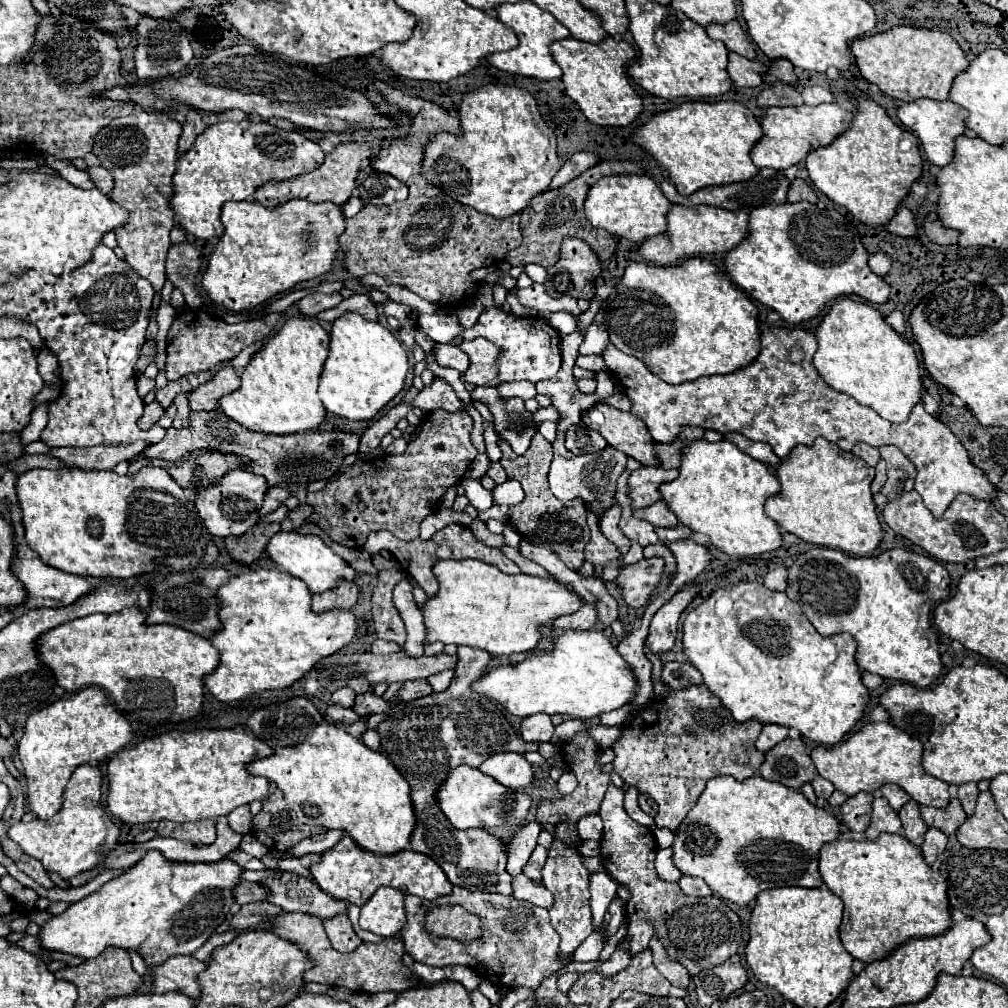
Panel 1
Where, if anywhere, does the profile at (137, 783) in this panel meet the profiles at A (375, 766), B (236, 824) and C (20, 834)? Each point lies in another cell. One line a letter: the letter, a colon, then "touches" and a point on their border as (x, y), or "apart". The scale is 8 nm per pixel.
A: touches (259, 758)
B: touches (237, 807)
C: touches (110, 813)

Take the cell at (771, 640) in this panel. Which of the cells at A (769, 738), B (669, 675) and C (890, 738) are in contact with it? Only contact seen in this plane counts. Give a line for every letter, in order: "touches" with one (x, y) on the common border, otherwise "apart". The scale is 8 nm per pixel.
A: touches (776, 724)
B: touches (698, 670)
C: touches (838, 743)

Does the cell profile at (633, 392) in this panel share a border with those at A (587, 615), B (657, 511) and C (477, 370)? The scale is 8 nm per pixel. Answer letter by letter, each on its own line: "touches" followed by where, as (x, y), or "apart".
A: apart
B: apart
C: apart

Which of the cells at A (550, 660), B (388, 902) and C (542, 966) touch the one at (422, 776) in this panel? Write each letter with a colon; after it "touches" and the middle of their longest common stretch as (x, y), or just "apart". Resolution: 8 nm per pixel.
A: touches (484, 695)
B: apart
C: touches (482, 890)

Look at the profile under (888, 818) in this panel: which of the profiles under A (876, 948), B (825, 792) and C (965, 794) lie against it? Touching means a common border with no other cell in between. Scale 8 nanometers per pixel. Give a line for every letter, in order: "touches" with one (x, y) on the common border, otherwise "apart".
A: touches (883, 832)
B: apart
C: apart

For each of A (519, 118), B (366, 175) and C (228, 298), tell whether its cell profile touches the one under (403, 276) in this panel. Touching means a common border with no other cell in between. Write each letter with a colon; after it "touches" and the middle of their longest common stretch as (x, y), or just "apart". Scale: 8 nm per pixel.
A: touches (495, 216)
B: touches (392, 203)
C: touches (341, 234)

